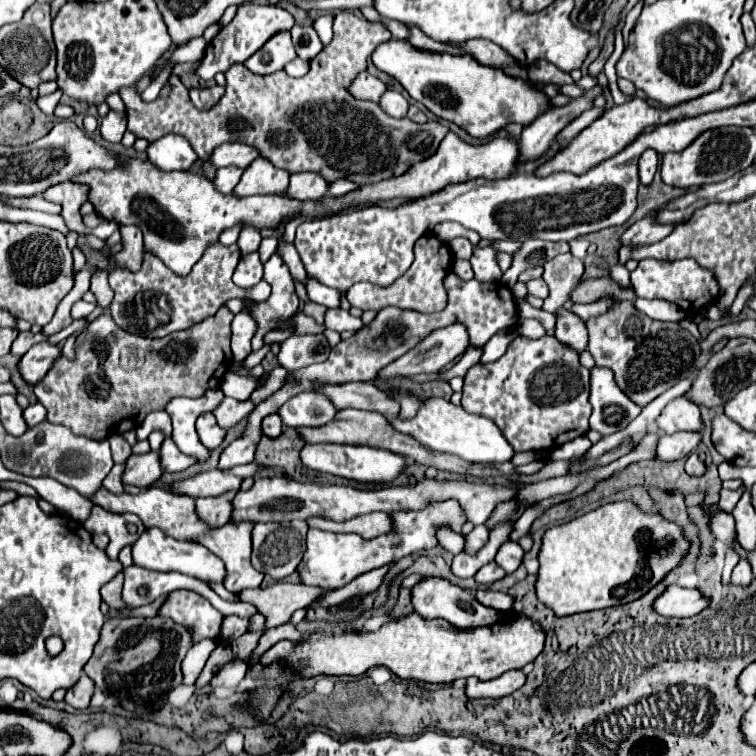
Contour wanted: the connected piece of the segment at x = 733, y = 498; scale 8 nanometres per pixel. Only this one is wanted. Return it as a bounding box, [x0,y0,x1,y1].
[718,486,744,512]

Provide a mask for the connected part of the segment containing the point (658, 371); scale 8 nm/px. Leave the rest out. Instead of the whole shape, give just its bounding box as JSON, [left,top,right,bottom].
[572,278,700,408]

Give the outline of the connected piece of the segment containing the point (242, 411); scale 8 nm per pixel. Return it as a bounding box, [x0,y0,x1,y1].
[214,398,255,430]

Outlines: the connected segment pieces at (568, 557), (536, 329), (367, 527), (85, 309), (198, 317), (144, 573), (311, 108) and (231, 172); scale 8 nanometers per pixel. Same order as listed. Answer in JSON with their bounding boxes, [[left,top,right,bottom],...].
[[538,502,688,616],[516,318,546,338],[308,512,394,538],[72,300,96,320],[108,244,270,338],[122,564,256,618],[118,10,448,184],[214,166,242,194]]

